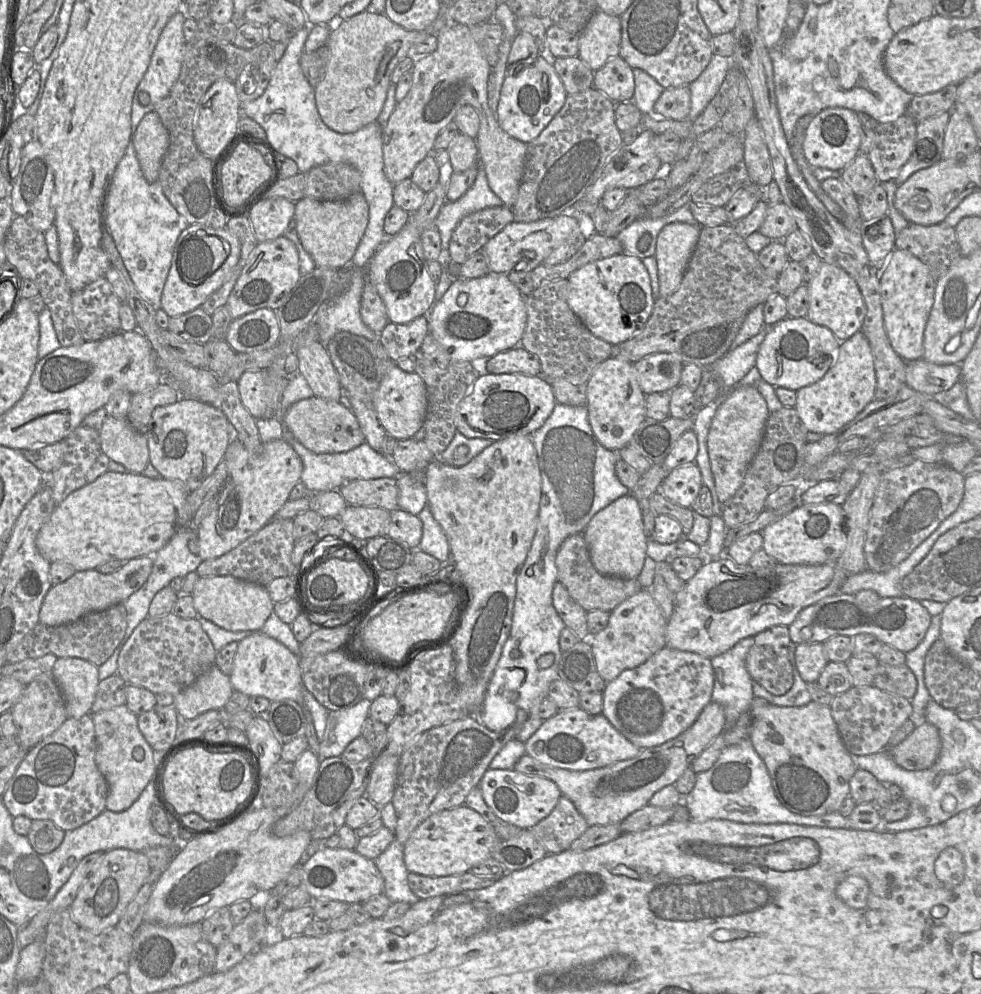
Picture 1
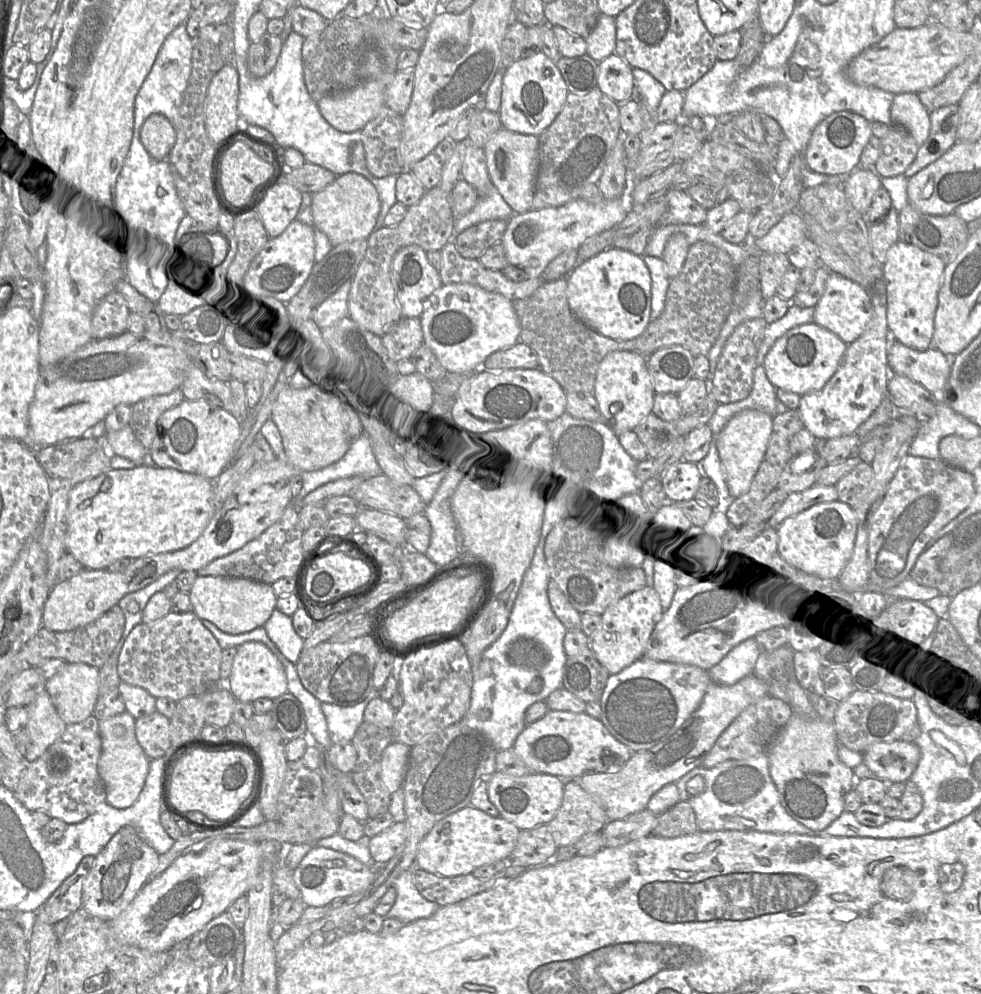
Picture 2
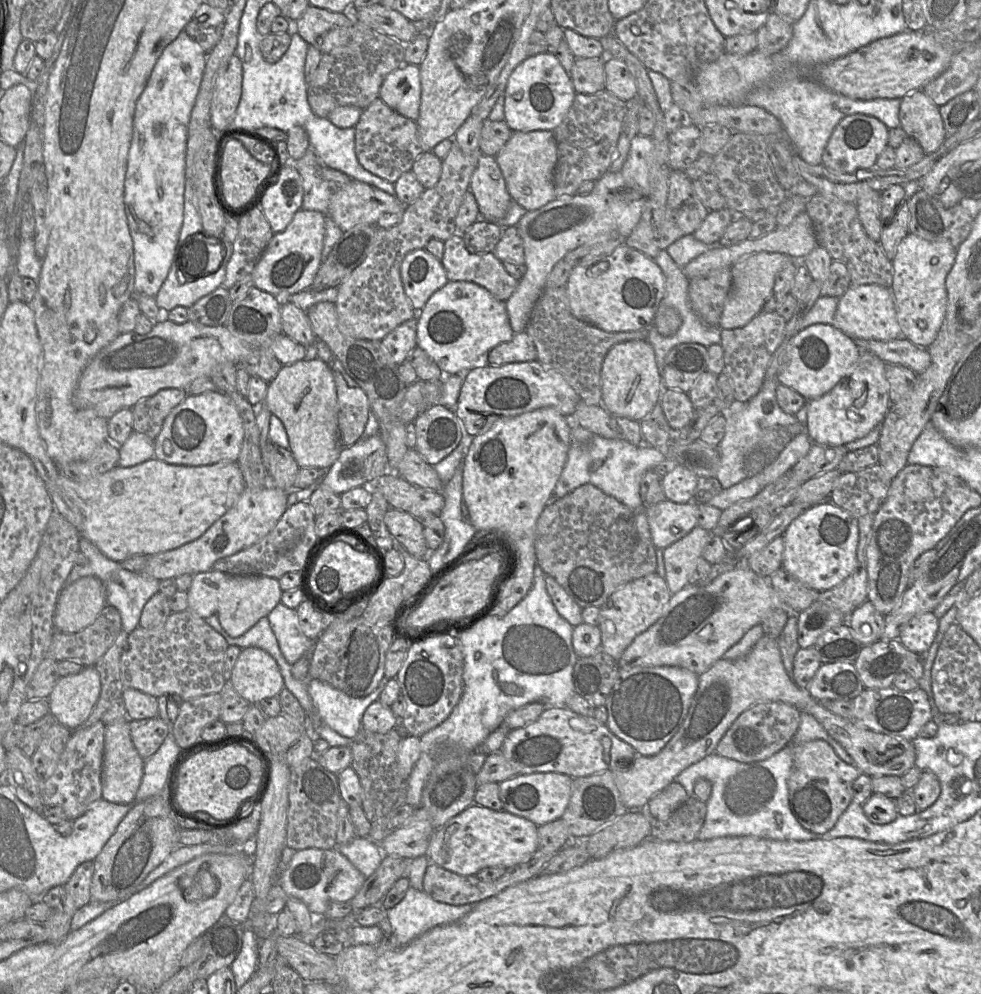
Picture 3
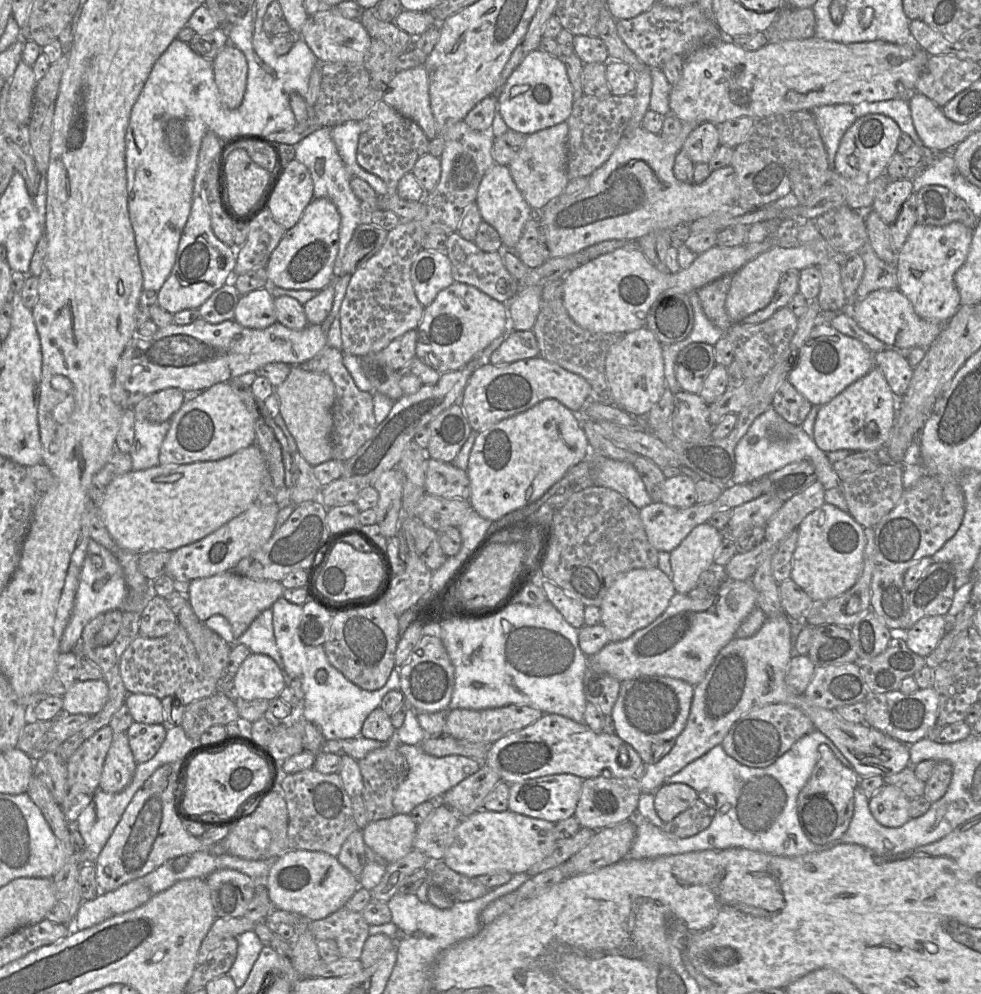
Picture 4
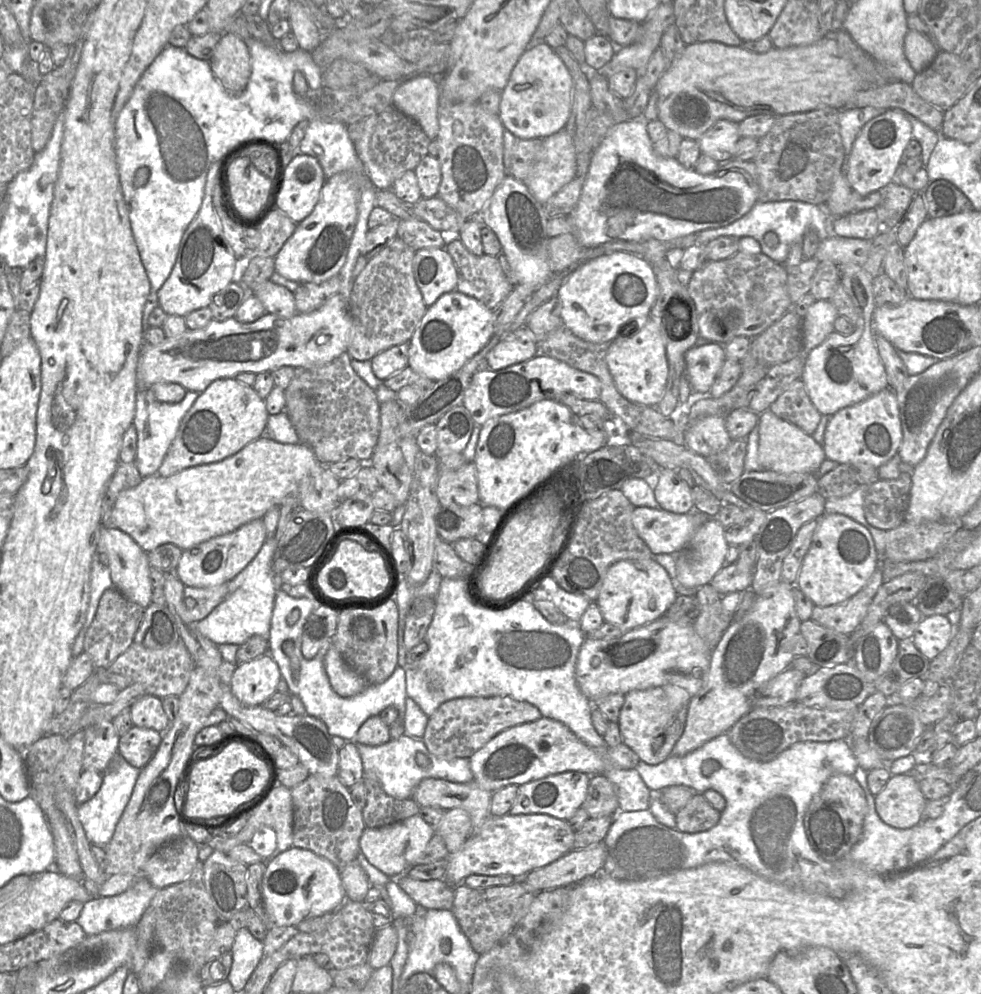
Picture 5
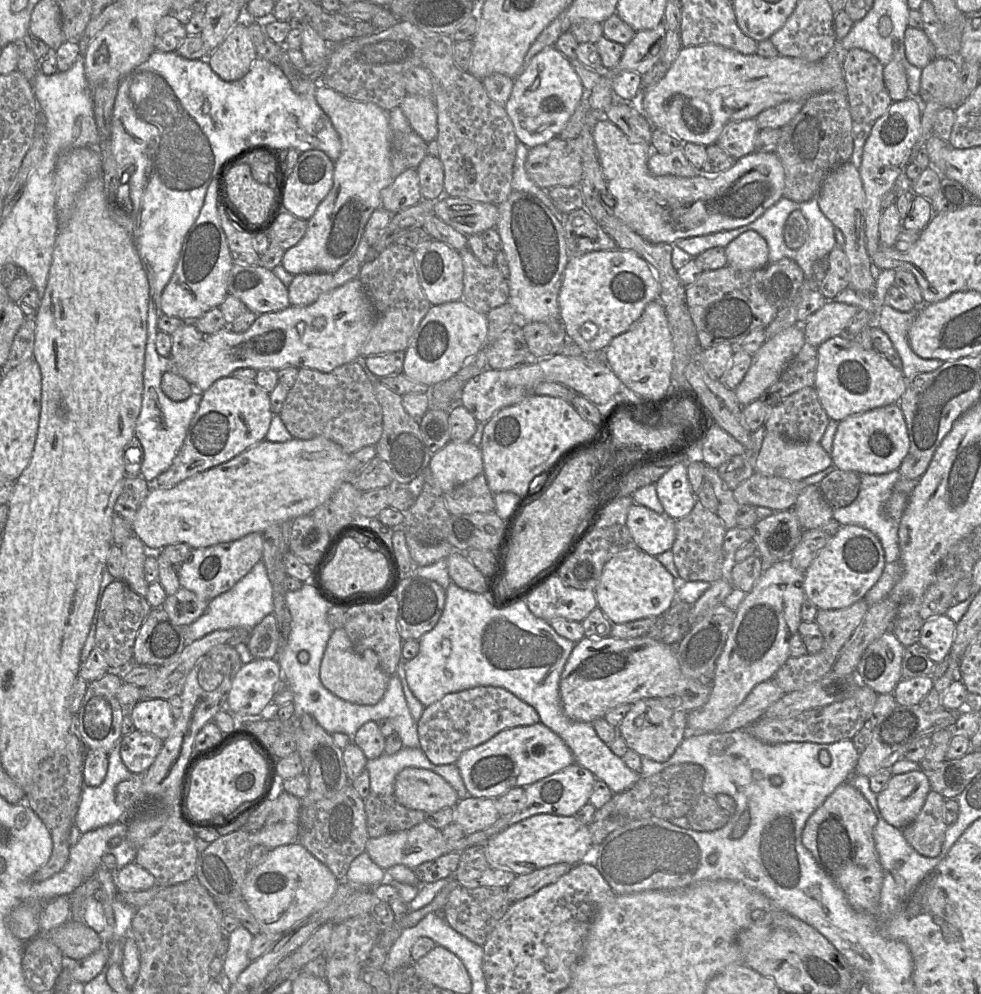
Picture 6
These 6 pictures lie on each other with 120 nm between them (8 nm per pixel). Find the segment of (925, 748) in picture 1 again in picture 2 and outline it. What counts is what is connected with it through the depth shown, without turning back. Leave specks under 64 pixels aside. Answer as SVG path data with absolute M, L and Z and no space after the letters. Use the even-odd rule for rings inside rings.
M897 739L869 746L863 752L863 763L880 779L906 782L915 771L920 757L916 743Z

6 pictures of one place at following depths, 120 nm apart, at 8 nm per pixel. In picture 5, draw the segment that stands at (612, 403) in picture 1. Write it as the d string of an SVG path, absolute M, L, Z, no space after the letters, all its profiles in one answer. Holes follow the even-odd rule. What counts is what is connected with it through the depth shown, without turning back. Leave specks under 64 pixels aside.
M650 317L627 328L624 335L620 333L610 344L606 363L619 393L627 400L644 405L656 406L665 391L669 366L663 337L658 325Z

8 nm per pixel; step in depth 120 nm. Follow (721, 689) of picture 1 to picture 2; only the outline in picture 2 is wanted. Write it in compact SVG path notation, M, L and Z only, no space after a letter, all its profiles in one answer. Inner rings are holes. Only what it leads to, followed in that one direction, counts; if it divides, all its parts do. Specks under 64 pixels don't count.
M755 637L748 638L708 670L711 681L720 685L733 685L753 673L760 649Z

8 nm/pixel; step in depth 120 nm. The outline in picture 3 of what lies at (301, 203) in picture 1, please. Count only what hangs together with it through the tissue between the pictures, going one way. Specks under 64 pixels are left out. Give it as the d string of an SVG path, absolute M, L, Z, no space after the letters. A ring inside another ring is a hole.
M351 180L332 194L327 216L330 216L337 226L345 232L359 224L376 225L383 213L404 213L404 208L405 205L397 199L396 195L390 195L370 184Z

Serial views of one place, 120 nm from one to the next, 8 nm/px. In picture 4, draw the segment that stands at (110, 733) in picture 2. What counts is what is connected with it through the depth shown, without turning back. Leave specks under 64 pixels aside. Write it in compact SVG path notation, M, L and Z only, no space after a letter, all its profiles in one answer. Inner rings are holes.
M114 733L104 762L99 789L108 793L124 790L133 779L136 766L127 733Z

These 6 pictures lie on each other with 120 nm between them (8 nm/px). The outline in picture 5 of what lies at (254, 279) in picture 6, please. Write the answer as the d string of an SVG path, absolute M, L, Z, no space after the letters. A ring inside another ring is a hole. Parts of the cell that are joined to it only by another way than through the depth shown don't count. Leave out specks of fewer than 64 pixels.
M270 279L247 291L262 302L267 313L282 318L291 318L298 313L294 294L287 287L276 284Z

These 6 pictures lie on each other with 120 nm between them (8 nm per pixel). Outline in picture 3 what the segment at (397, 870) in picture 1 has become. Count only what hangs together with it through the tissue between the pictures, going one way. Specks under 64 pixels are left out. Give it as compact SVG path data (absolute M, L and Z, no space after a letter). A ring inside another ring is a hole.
M410 886L401 902L387 910L387 918L399 946L404 946L436 926L463 918L475 905L439 902Z

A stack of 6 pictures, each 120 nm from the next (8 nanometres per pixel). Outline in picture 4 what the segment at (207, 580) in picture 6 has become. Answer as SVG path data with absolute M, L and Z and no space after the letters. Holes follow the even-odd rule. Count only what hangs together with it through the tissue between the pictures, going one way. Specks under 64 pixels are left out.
M254 503L245 512L217 531L193 544L172 552L166 566L166 574L174 580L191 582L195 579L233 571L240 560L254 553L271 538L275 532L279 510L276 503L267 506Z

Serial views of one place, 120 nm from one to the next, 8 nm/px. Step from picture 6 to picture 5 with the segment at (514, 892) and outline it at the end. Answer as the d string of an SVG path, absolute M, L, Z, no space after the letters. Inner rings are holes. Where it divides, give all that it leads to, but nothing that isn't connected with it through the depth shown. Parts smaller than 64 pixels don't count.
M598 842L580 850L572 850L548 865L529 872L522 880L532 891L576 884L602 873L606 857L604 842Z

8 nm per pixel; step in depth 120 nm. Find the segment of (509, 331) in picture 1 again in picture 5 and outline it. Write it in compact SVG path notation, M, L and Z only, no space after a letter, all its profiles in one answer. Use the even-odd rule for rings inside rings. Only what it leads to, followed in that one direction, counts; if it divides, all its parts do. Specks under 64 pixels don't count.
M457 290L441 295L427 307L409 341L408 366L433 380L442 380L479 352L493 334L493 314L481 302Z

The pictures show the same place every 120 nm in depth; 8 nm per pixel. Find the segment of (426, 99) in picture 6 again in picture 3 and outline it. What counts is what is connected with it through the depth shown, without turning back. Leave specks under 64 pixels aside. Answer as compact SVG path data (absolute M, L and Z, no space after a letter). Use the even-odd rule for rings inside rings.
M404 64L385 78L379 97L397 113L416 121L420 113L420 65Z

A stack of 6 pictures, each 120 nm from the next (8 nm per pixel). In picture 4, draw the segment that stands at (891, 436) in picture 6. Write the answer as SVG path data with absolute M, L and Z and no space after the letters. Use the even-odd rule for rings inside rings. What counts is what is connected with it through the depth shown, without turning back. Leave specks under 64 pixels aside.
M875 365L865 376L819 408L813 441L825 453L843 449L851 452L877 452L889 440L895 422L896 406L901 397L893 394L880 368Z

